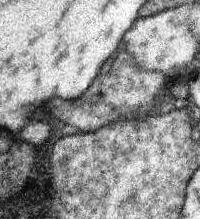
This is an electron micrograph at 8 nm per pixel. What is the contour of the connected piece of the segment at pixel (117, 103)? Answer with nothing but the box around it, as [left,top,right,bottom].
[44,50,170,133]

